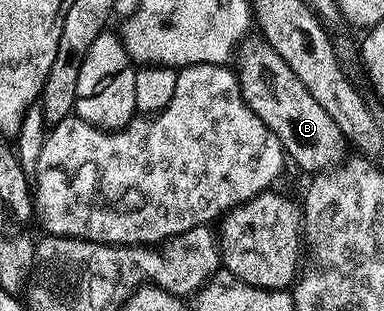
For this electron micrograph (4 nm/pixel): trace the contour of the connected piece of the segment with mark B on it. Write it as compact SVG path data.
M246 38L235 56L237 84L241 86L245 103L263 121L263 125L279 137L286 156L292 162L294 159L303 170L320 173L338 166L347 155L345 134L339 125L335 125L331 113L311 97L307 85L299 81L291 65L264 38L253 38Z

